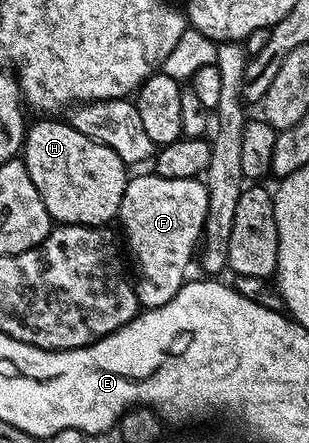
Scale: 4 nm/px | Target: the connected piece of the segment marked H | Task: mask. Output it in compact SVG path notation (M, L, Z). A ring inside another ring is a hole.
M41 118L38 124L28 125L23 145L23 163L43 206L47 206L50 221L62 224L92 224L105 226L109 219L116 217L121 210L123 194L127 183L127 165L121 161L119 154L75 130L61 118Z

